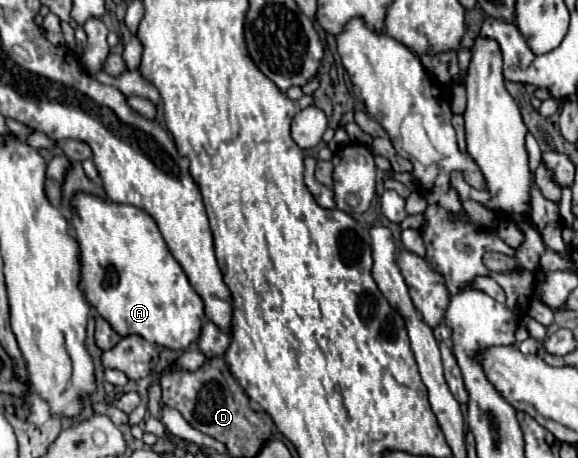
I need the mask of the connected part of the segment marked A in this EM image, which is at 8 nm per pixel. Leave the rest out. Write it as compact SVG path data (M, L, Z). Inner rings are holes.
M76 194L72 200L72 226L80 244L82 290L86 292L86 300L102 318L110 322L110 326L114 326L114 330L118 330L120 336L140 334L148 342L168 350L186 350L200 338L204 320L202 300L190 286L182 266L170 254L156 222L148 212L130 204L114 204L96 196Z

